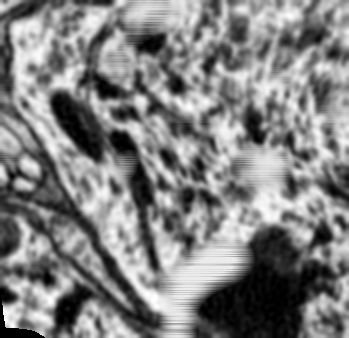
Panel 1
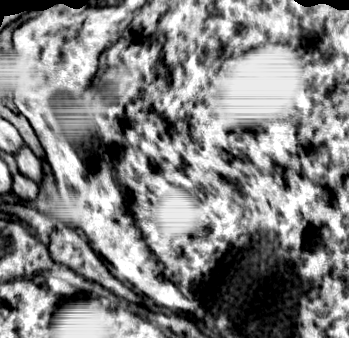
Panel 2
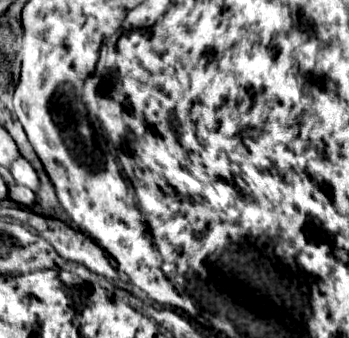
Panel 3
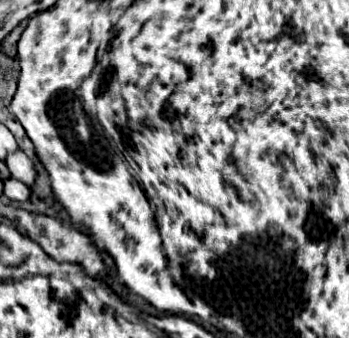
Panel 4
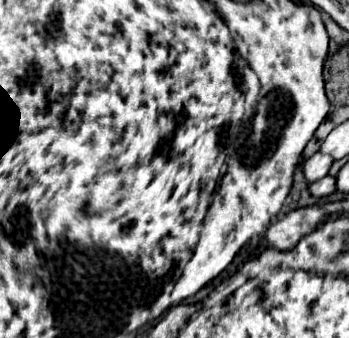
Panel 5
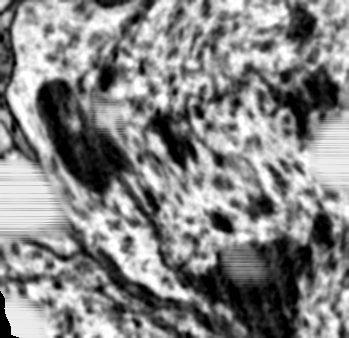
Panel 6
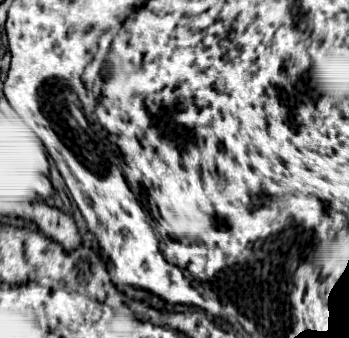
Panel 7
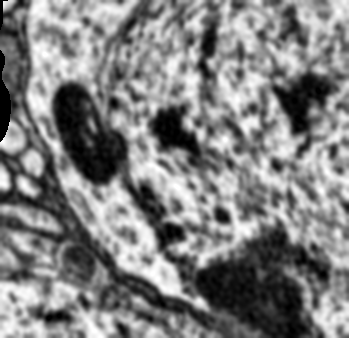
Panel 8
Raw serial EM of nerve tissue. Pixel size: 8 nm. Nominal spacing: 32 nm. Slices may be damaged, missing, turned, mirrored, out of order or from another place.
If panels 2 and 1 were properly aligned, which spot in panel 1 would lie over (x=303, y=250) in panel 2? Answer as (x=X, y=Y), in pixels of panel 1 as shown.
(x=315, y=242)

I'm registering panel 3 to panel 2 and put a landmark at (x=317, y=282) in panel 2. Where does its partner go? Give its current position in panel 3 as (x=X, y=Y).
(x=326, y=276)

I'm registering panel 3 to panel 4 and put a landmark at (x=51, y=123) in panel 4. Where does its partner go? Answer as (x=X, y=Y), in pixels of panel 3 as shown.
(x=51, y=124)

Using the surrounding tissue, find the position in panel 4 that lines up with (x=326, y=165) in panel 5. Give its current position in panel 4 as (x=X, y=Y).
(x=11, y=165)

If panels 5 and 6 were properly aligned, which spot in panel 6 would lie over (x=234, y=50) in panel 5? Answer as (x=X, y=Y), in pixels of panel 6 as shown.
(x=114, y=53)

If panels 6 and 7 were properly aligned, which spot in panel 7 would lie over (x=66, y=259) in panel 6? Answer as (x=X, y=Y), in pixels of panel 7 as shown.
(x=69, y=259)

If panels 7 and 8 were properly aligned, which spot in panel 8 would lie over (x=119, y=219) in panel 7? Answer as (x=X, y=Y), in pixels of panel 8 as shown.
(x=115, y=219)

